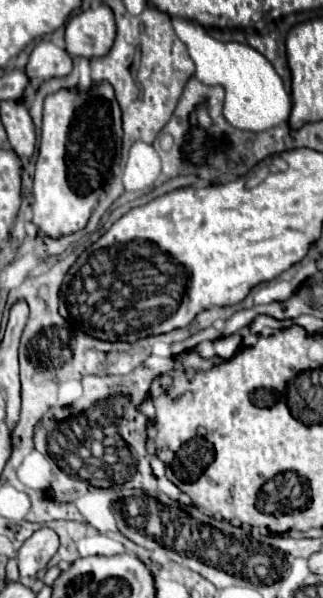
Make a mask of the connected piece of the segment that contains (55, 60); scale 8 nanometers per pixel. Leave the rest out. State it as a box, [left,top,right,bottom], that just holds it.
[25,41,71,89]

